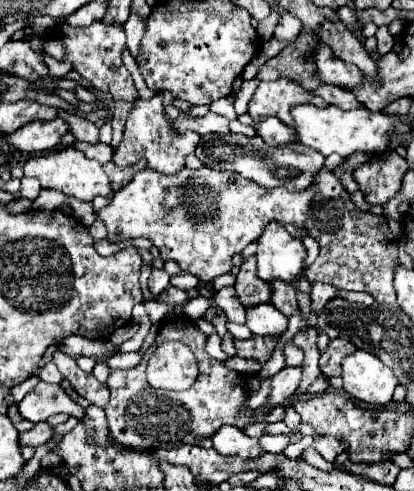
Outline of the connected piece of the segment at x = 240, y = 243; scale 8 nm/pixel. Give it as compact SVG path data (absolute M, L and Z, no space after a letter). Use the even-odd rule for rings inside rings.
M202 167L198 171L184 169L176 175L160 175L144 169L114 193L110 205L100 209L98 217L104 221L110 241L122 243L146 237L160 249L164 261L172 259L184 273L196 275L200 281L210 281L230 273L232 255L244 251L246 245L258 239L270 221L304 225L312 195L312 189L300 193L264 189L234 171L220 173Z

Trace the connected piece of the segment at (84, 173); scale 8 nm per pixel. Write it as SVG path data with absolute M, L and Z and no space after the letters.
M66 147L66 149L60 149L60 151L50 151L46 155L30 157L24 163L24 175L36 177L40 181L42 189L56 189L56 191L60 191L68 197L76 197L80 201L92 201L96 195L112 197L112 193L114 193L102 165L92 161L92 159L86 159L84 153L74 149L74 147Z

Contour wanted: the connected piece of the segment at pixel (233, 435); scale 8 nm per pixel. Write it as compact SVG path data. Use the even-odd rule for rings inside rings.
M220 427L220 431L212 435L212 443L222 455L236 455L242 459L256 459L266 453L258 445L258 439L246 437L238 427Z

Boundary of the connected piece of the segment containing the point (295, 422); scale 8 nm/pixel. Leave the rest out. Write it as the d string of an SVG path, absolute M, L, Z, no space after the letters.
M293 406L285 409L285 424L291 429L291 431L301 434L299 431L299 425L301 424L301 417L294 410Z

